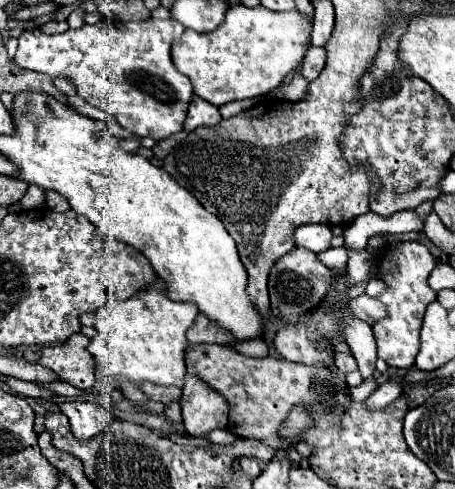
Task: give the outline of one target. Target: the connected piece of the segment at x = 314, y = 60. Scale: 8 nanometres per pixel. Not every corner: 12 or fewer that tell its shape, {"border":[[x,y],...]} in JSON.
{"border":[[311,46],[301,66],[303,78],[315,80],[325,66],[325,48]]}

